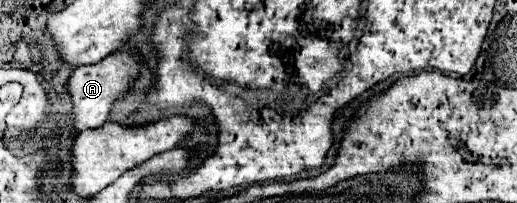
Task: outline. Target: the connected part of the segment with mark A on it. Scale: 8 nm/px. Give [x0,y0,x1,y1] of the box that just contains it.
[65,52,141,132]

